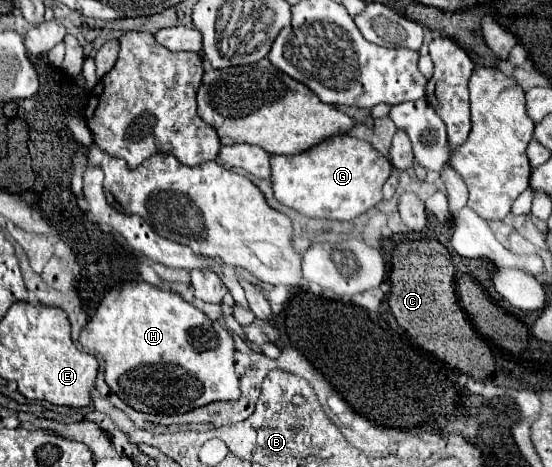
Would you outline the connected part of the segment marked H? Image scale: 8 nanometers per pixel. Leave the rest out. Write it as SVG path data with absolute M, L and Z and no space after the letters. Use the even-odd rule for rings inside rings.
M125 281L113 289L107 291L107 295L103 297L103 301L99 303L95 315L89 319L89 323L81 329L81 335L79 335L79 343L83 347L87 347L91 353L95 355L101 355L103 359L103 365L105 365L105 381L107 385L111 387L113 393L117 393L127 405L131 405L133 409L137 411L143 411L143 413L155 413L155 415L181 415L181 413L187 413L195 407L201 407L201 405L207 405L207 403L213 403L213 401L229 401L229 399L237 399L239 397L239 377L235 373L235 361L233 361L233 351L235 351L235 345L233 345L233 339L231 335L227 333L227 329L223 329L217 321L211 321L203 311L199 311L197 307L193 307L191 303L187 303L181 295L177 293L171 293L171 291L165 291L165 289L159 289L159 287L153 287L145 281Z

